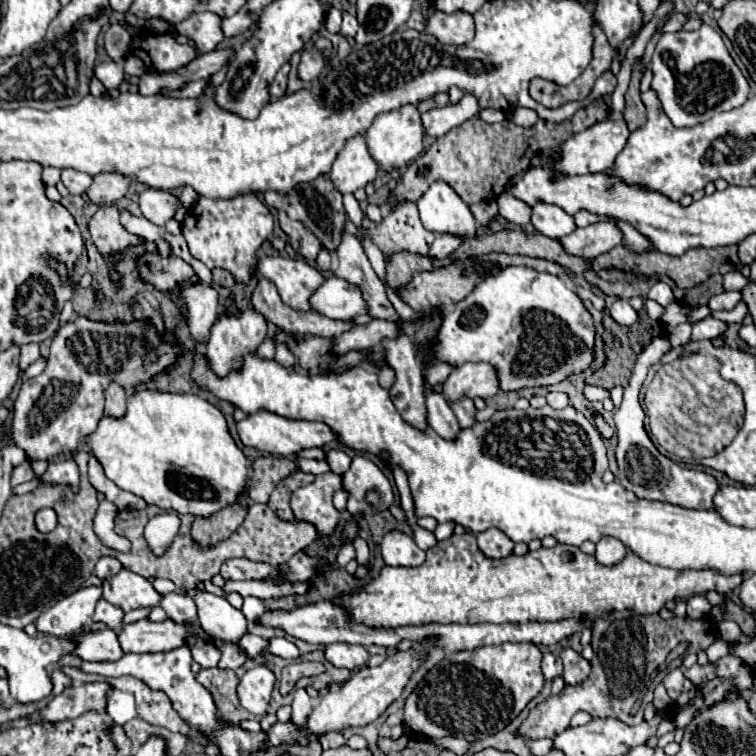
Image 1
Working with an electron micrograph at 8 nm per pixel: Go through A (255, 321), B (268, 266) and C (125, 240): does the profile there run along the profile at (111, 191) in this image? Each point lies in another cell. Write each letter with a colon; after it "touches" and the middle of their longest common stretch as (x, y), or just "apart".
A: apart
B: apart
C: touches (107, 204)

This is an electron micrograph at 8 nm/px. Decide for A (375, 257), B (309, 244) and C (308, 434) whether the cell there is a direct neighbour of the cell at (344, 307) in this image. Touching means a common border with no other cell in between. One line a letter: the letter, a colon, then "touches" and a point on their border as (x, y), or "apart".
A: apart
B: apart
C: apart

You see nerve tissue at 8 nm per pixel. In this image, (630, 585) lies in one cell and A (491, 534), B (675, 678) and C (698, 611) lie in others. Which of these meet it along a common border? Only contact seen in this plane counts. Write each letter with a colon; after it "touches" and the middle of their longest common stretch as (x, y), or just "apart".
A: touches (485, 554)
B: apart
C: touches (694, 594)

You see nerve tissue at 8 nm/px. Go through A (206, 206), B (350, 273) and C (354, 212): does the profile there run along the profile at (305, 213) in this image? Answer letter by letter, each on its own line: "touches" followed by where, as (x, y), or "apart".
A: touches (265, 203)
B: touches (339, 242)
C: touches (344, 206)

